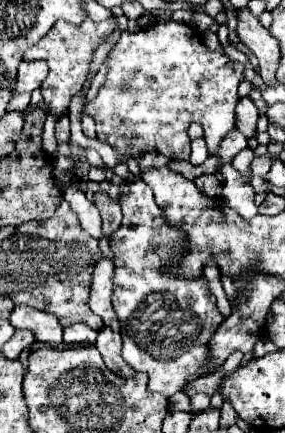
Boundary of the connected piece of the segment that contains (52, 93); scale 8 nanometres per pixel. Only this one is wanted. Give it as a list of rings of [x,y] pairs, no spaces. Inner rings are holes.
[[[87,19],[81,25],[73,25],[69,21],[57,21],[51,27],[51,31],[37,45],[33,45],[29,51],[25,51],[23,61],[43,59],[49,65],[49,75],[41,85],[41,93],[43,93],[43,107],[55,119],[61,119],[69,111],[69,103],[71,103],[73,95],[77,95],[83,89],[83,83],[89,73],[91,55],[99,47],[99,39],[103,39],[105,35],[109,35],[115,29],[117,29],[115,21],[95,23],[95,21]]]

